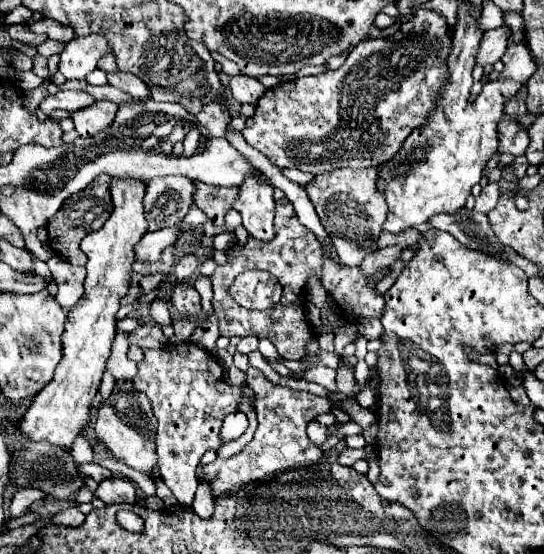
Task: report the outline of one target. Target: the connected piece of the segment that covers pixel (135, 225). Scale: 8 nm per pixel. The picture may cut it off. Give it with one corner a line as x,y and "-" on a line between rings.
113,179
111,185
111,197
113,197
113,213
107,219
107,223
103,225
103,229
89,233
83,241
81,241
81,249
87,255
87,277
85,277
85,293
81,295
81,299
69,309
67,315
67,323
65,323
65,331
63,331
63,357
55,369
53,379
43,387
43,391
31,401
27,413
23,415
21,423
19,423
19,431
27,441
49,441
51,445
61,445
65,449
73,447
73,441
77,437
83,435
83,431
89,427
91,423
91,407
93,407
93,399
99,393
99,385
101,385
101,377
105,371
105,363
107,357
111,353
111,343
115,339
115,325
117,325
117,311
119,311
119,299
123,297
123,293
127,293
129,287
129,275
131,275
131,265
135,261
133,257
133,245
147,233
147,221
143,217
143,189
145,183
139,179

